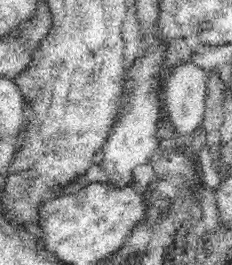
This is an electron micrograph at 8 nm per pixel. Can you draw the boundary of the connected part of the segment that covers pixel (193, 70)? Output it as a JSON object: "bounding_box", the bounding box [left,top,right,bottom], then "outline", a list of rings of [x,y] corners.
{"bounding_box":[163,61,208,136],"outline":[[[178,61],[166,70],[163,83],[163,107],[168,109],[170,120],[179,136],[193,135],[197,129],[203,128],[207,78],[208,72],[193,61]]]}

